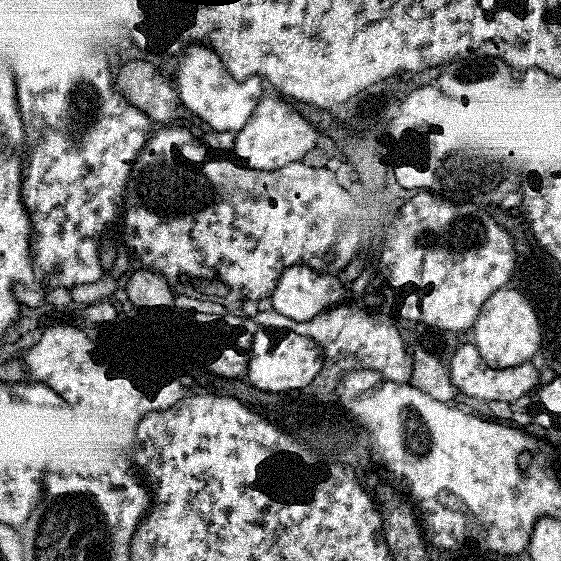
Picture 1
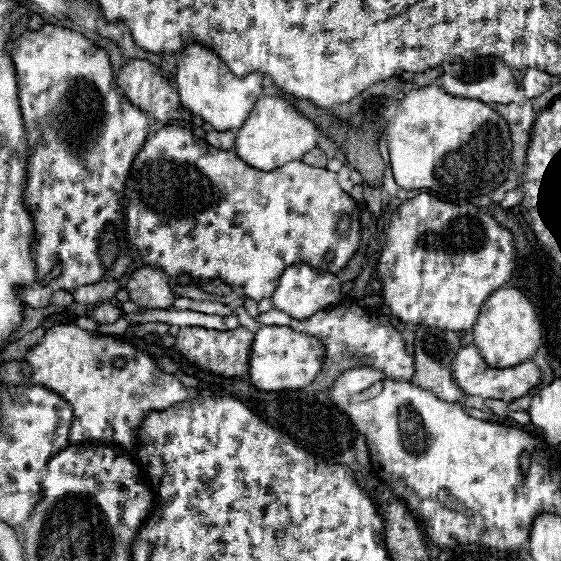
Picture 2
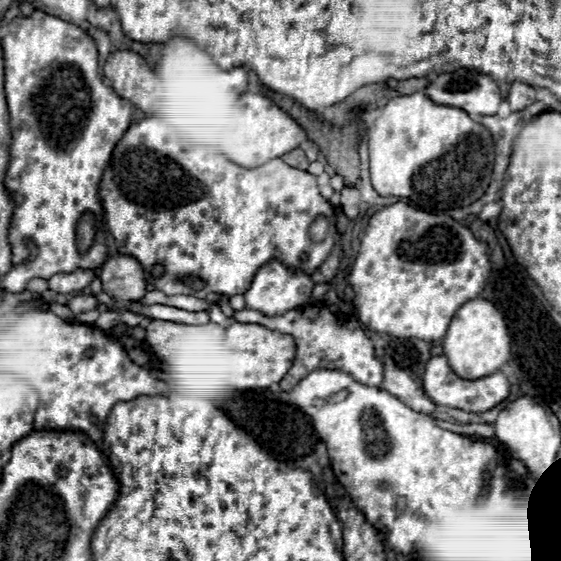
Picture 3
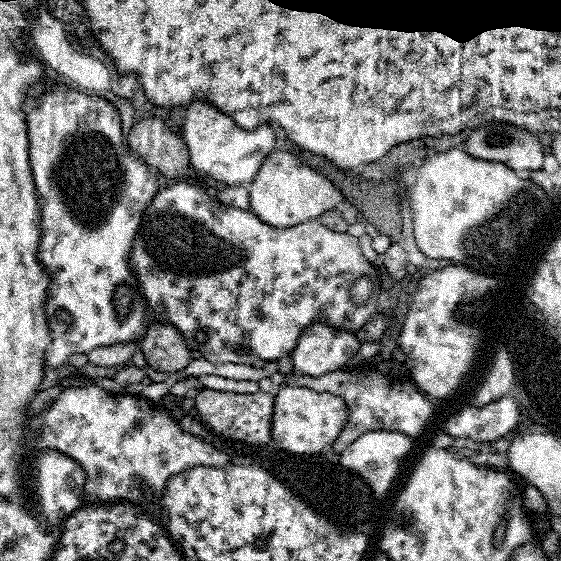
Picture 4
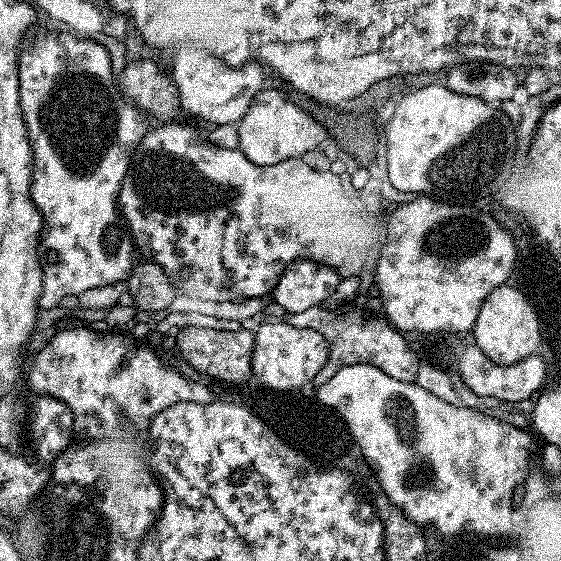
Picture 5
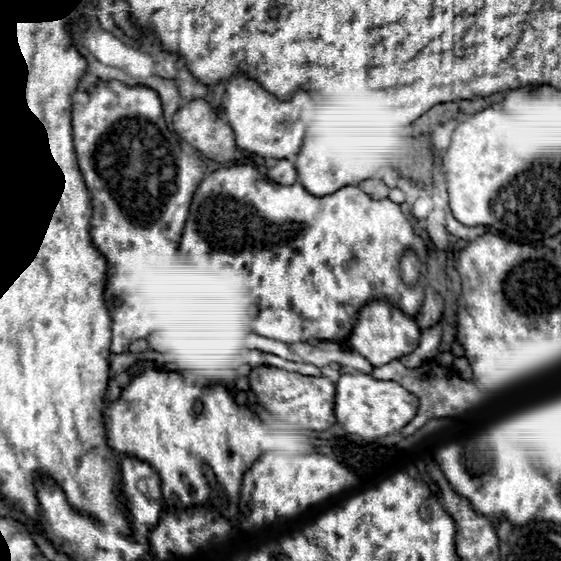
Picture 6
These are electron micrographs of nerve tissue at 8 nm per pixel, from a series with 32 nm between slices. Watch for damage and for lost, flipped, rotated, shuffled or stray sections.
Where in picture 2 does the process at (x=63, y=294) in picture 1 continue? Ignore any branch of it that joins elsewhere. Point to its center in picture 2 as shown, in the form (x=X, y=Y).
(x=62, y=299)

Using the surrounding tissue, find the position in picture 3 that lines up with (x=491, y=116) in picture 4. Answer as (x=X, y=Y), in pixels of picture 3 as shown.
(x=459, y=64)

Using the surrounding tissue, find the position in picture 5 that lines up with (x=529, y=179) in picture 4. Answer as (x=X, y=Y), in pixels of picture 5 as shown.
(x=498, y=110)

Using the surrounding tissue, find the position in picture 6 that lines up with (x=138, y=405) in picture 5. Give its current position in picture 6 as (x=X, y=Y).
(x=223, y=462)

